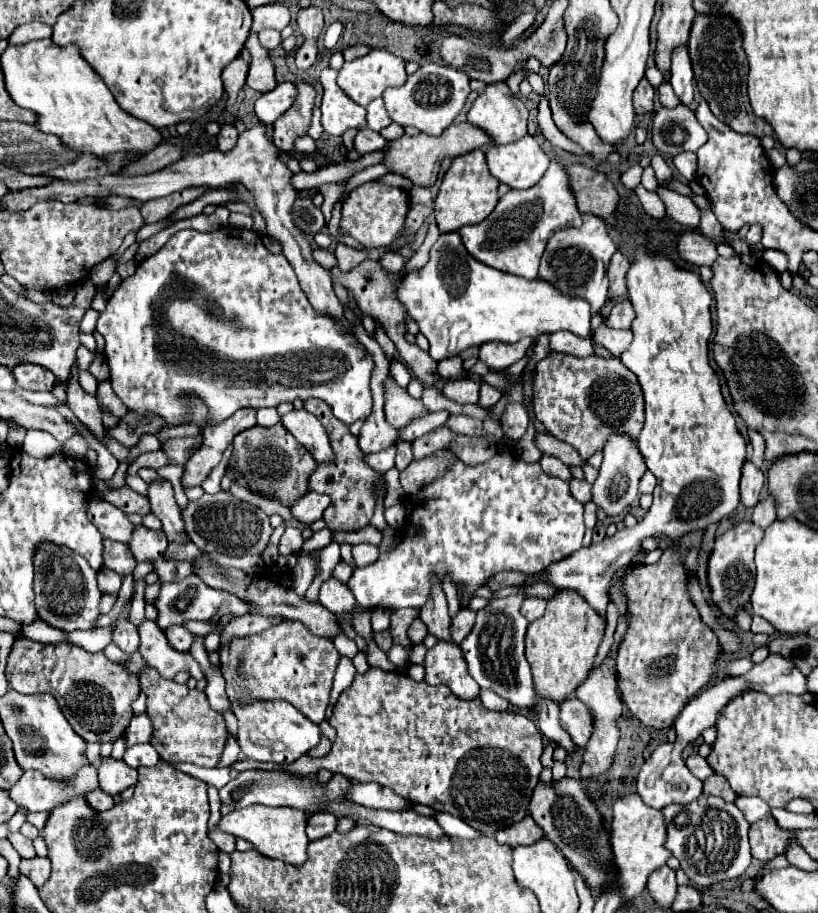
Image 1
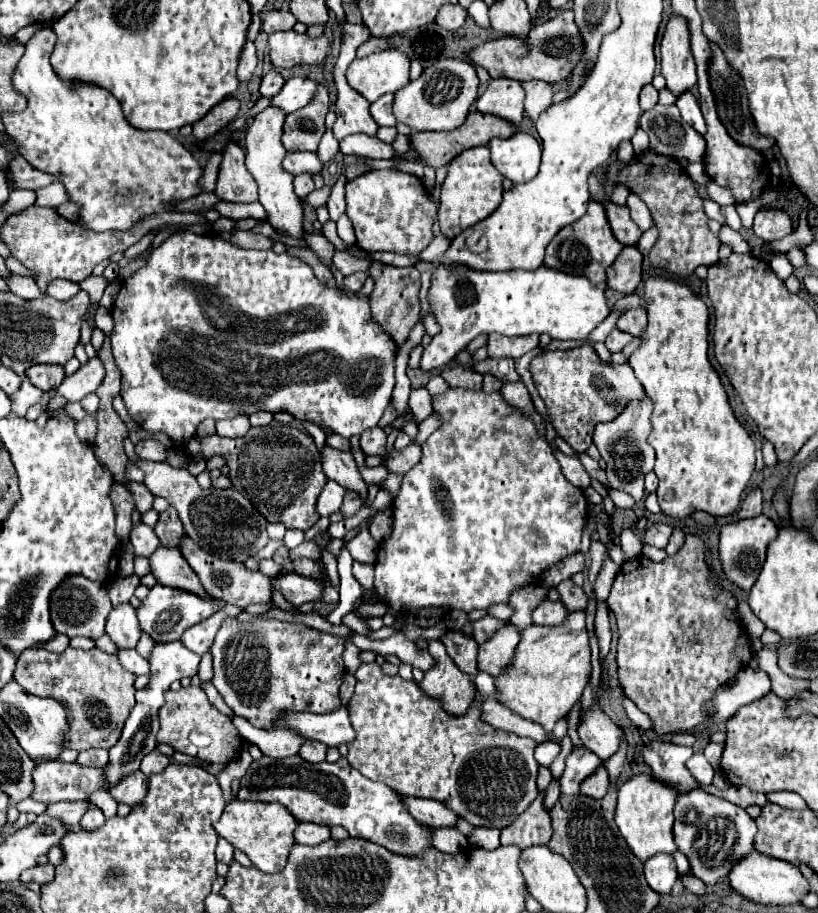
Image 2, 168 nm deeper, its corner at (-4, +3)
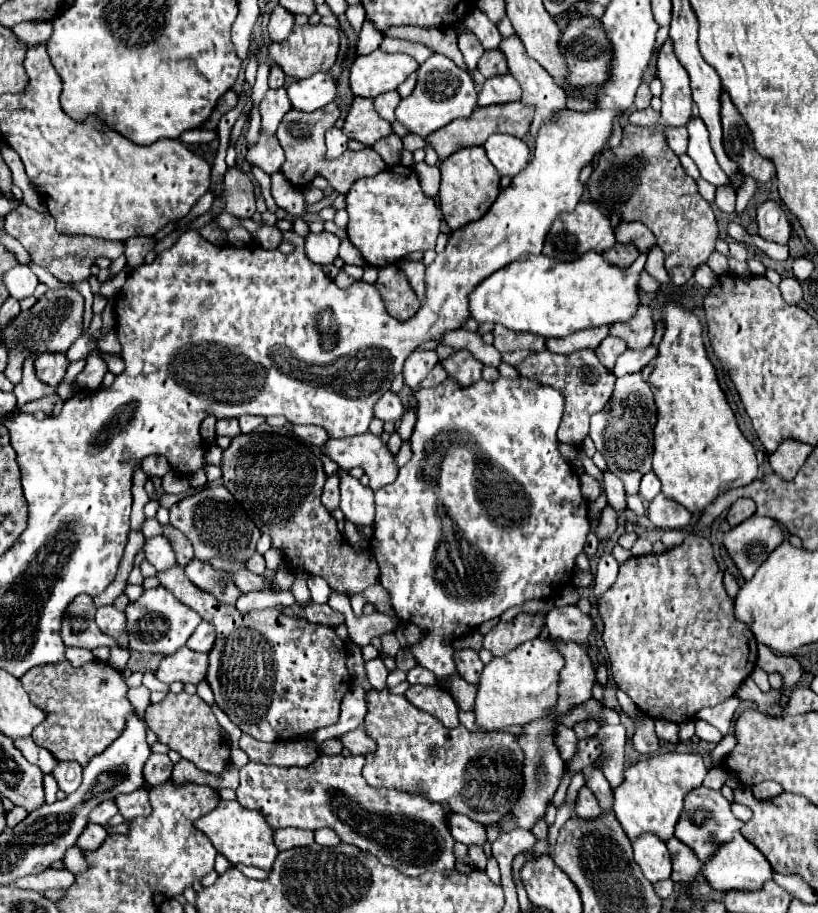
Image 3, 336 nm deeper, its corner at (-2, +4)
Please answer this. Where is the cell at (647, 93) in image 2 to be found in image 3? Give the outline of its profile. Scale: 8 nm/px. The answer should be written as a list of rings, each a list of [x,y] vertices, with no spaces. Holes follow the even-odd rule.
[[[641,83],[639,85],[639,89],[637,89],[637,97],[635,97],[635,107],[637,109],[645,109],[645,107],[649,107],[649,103],[651,103],[651,91],[649,91],[649,85],[647,83]]]

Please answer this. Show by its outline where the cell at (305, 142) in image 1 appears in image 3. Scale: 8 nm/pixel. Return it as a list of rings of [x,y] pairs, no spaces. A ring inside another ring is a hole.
[[[337,127],[329,129],[329,131],[327,131],[327,159],[335,159],[335,157],[339,157],[341,153],[345,153],[347,141],[349,141],[349,139],[345,137],[345,133],[343,133],[341,129],[337,129]]]

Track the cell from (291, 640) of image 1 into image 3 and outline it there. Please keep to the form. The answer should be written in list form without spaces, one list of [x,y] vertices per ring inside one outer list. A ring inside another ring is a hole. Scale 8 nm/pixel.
[[[173,567],[169,575],[157,577],[181,603],[197,611],[201,619],[215,625],[217,639],[209,653],[207,683],[215,695],[215,703],[243,733],[259,741],[291,741],[339,721],[339,705],[343,695],[351,689],[351,675],[345,665],[347,645],[337,637],[333,627],[285,617],[277,609],[253,609],[249,613],[241,613],[235,605],[223,605],[209,593],[197,591],[197,587],[185,579],[183,567]]]

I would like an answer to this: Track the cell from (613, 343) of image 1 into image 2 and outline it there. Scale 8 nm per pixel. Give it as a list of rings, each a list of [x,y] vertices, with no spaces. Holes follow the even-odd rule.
[[[613,328],[611,330],[611,334],[607,336],[607,340],[605,340],[605,346],[609,348],[609,352],[621,352],[629,342],[631,342],[633,338],[631,338],[631,334],[627,334],[627,332],[621,332],[621,330],[617,330],[617,328]]]

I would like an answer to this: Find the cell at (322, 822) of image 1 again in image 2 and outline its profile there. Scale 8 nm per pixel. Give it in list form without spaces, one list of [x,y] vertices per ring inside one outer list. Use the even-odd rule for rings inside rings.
[[[301,822],[299,828],[295,830],[295,842],[297,844],[309,844],[309,846],[315,846],[315,844],[321,844],[325,840],[331,838],[331,832],[327,826],[323,824],[311,824],[311,822]]]

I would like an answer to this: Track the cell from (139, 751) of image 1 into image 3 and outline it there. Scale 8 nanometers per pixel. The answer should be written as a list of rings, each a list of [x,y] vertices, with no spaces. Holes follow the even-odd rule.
[[[151,753],[149,761],[145,763],[145,781],[155,787],[155,785],[161,785],[165,783],[169,777],[171,777],[171,769],[173,769],[173,763],[167,755],[161,755],[161,753]]]

